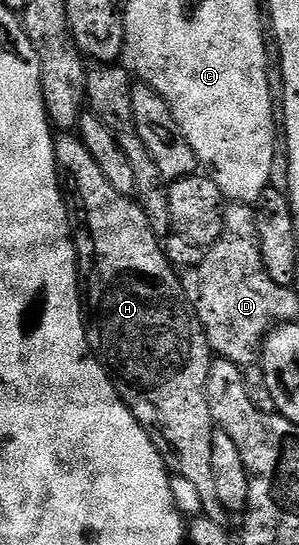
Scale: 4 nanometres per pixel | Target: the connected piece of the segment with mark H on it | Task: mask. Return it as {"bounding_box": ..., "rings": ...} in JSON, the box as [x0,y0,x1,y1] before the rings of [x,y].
{"bounding_box":[53,136,227,522],"rings":[[[58,136],[53,142],[53,150],[55,151],[57,182],[61,185],[65,207],[69,211],[71,225],[75,230],[77,256],[80,268],[83,270],[83,301],[87,306],[85,334],[89,340],[90,354],[96,357],[97,362],[105,368],[105,374],[111,379],[115,391],[121,396],[123,403],[131,411],[131,415],[135,415],[135,419],[141,424],[143,431],[147,431],[151,443],[155,443],[155,447],[159,451],[166,469],[174,477],[187,479],[199,491],[199,499],[203,501],[204,516],[209,517],[213,521],[224,522],[227,514],[225,508],[219,503],[219,495],[215,495],[215,474],[211,472],[211,443],[213,442],[215,426],[213,424],[213,416],[209,410],[209,404],[207,403],[207,395],[205,394],[211,364],[211,350],[207,335],[185,297],[185,287],[182,278],[179,276],[178,270],[174,269],[165,258],[162,242],[151,231],[151,223],[147,223],[147,215],[143,215],[141,206],[137,204],[133,197],[119,195],[119,191],[115,191],[115,187],[111,187],[111,183],[107,183],[107,178],[104,177],[103,171],[99,171],[99,163],[95,163],[95,159],[91,159],[91,151],[87,151],[87,147],[83,147],[80,136]]]}

